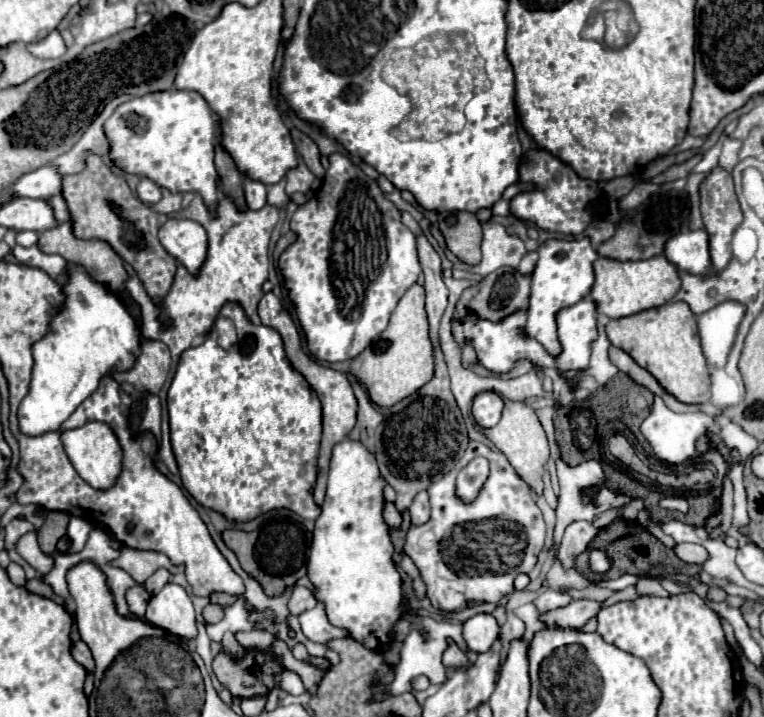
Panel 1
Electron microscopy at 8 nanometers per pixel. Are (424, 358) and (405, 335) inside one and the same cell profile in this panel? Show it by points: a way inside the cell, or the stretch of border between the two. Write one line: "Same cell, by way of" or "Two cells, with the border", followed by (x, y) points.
Same cell, by way of (415, 349)

